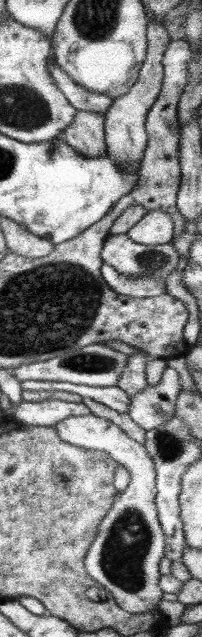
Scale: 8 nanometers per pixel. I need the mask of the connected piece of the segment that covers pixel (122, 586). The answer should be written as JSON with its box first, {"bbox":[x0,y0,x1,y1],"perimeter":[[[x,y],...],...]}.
{"bbox":[54,415,165,614],"perimeter":[[[96,415],[69,416],[54,425],[61,440],[89,450],[108,453],[111,459],[127,468],[130,483],[113,503],[113,508],[99,524],[95,541],[84,560],[87,575],[111,595],[115,603],[133,614],[155,611],[164,591],[159,587],[160,561],[165,554],[165,534],[155,507],[156,469],[146,447],[131,439],[112,421]]]}

